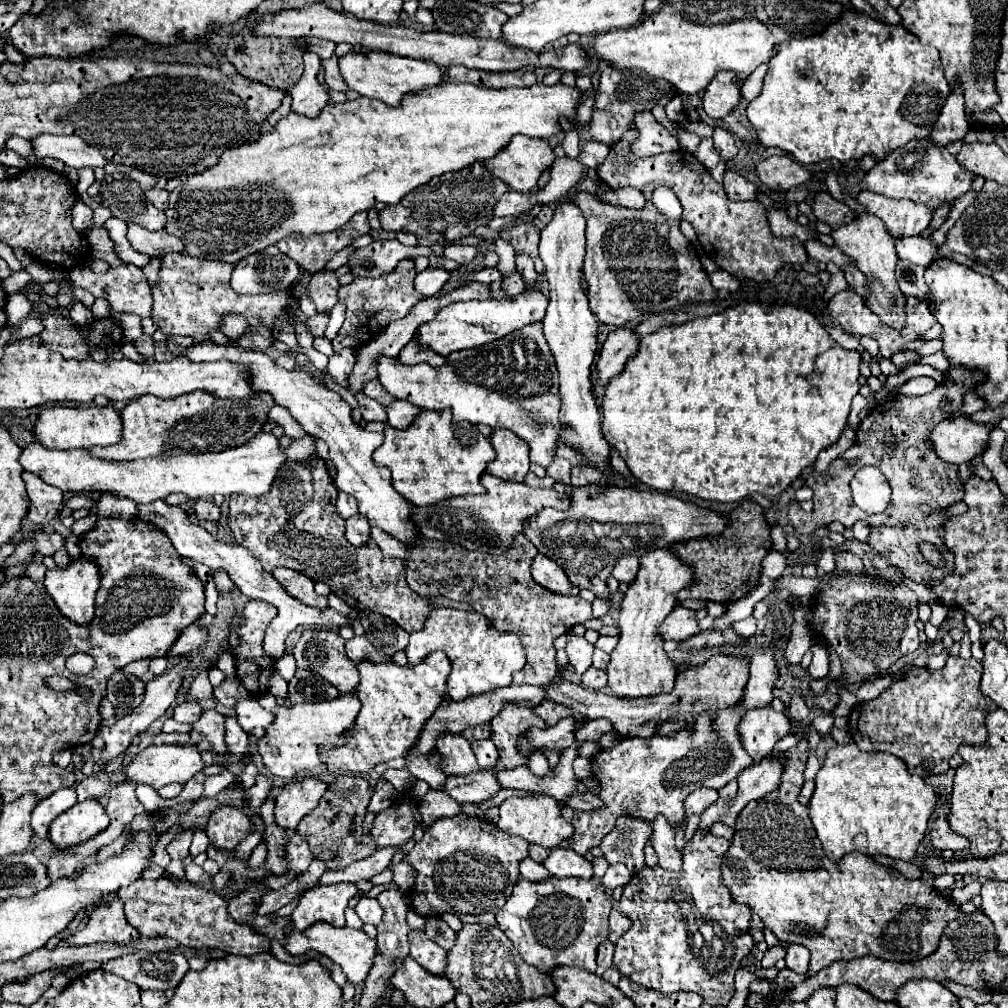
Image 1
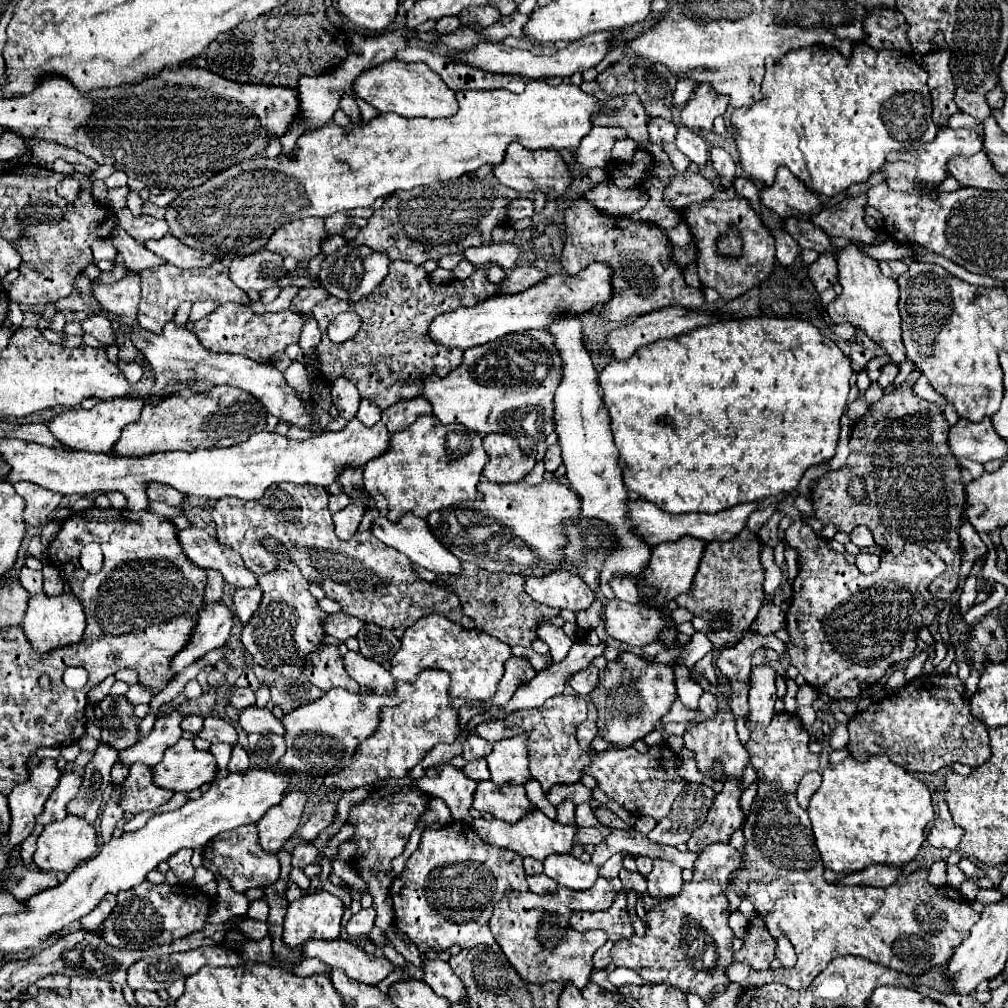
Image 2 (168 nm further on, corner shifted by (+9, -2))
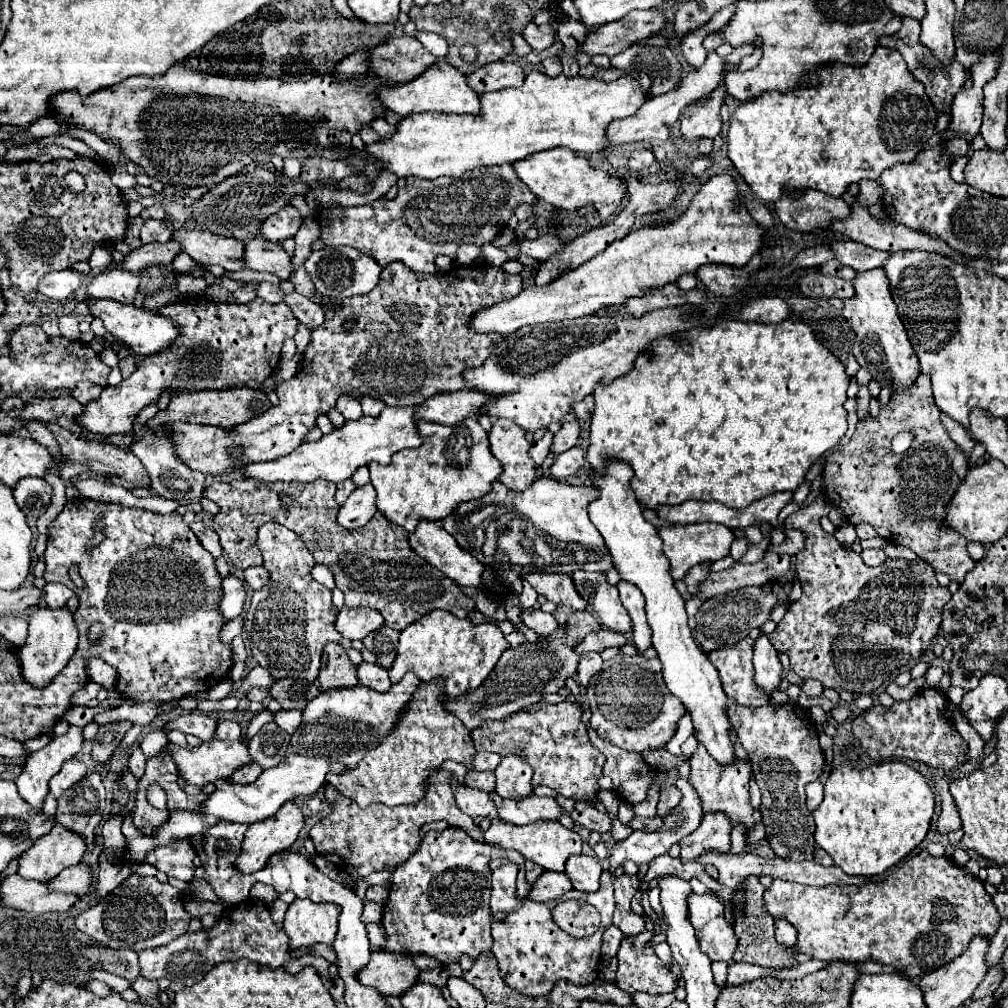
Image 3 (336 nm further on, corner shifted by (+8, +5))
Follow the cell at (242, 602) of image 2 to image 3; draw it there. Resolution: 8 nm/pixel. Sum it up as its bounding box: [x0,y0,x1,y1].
[244,567,268,591]

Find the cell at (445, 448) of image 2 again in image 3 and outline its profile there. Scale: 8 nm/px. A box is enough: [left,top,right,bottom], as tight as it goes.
[368,419,502,531]

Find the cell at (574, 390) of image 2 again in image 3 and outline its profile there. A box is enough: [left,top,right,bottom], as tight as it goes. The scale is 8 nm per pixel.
[588,459,734,763]

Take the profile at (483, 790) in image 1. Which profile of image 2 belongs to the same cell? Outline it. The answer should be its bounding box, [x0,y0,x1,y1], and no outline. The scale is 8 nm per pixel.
[473,780,535,822]

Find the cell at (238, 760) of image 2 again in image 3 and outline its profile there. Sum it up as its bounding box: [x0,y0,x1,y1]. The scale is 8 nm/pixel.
[232,763,262,783]

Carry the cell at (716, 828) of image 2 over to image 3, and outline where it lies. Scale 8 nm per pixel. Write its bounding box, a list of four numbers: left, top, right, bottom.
[680,813,732,861]

